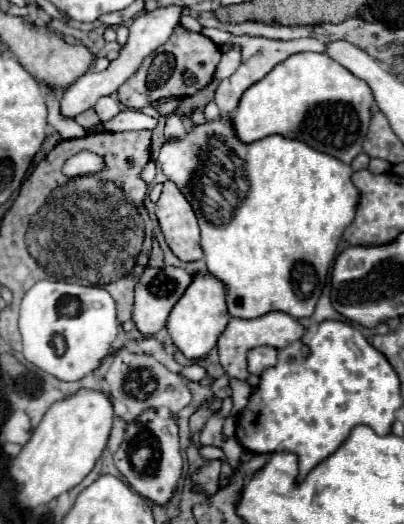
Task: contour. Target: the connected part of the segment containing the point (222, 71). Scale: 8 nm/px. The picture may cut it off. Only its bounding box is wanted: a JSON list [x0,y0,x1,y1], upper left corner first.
[214,50,240,80]

